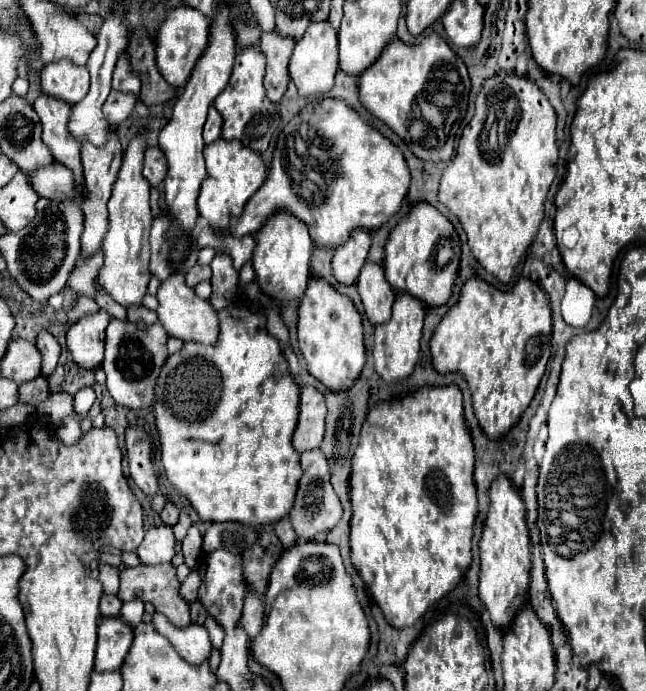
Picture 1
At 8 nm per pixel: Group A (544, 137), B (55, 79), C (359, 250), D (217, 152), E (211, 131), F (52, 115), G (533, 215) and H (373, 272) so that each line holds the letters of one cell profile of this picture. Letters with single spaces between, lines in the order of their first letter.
A G
B
C
D
E
F
H

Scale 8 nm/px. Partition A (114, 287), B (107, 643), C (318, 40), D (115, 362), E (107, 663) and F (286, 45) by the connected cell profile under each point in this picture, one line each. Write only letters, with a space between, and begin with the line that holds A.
A
B E
C
D
F

